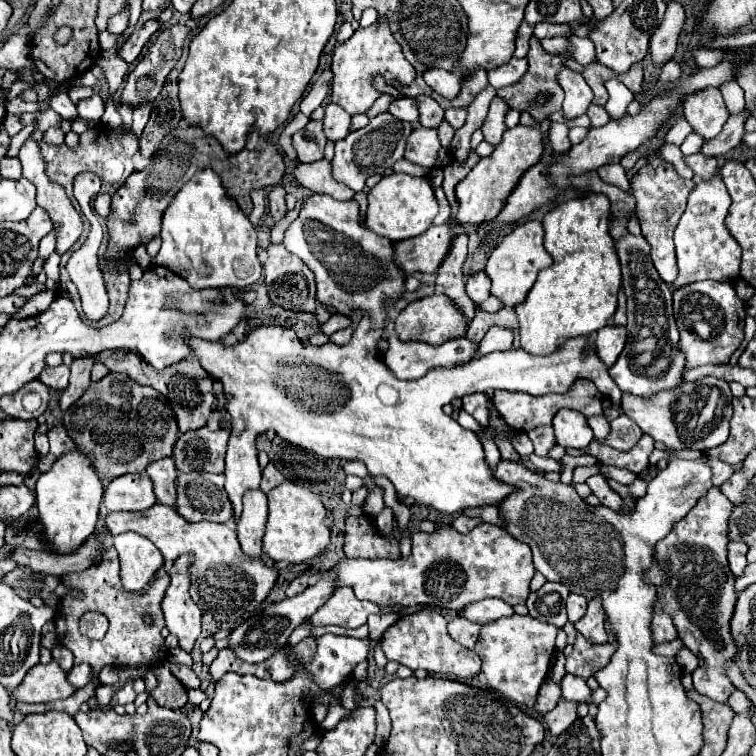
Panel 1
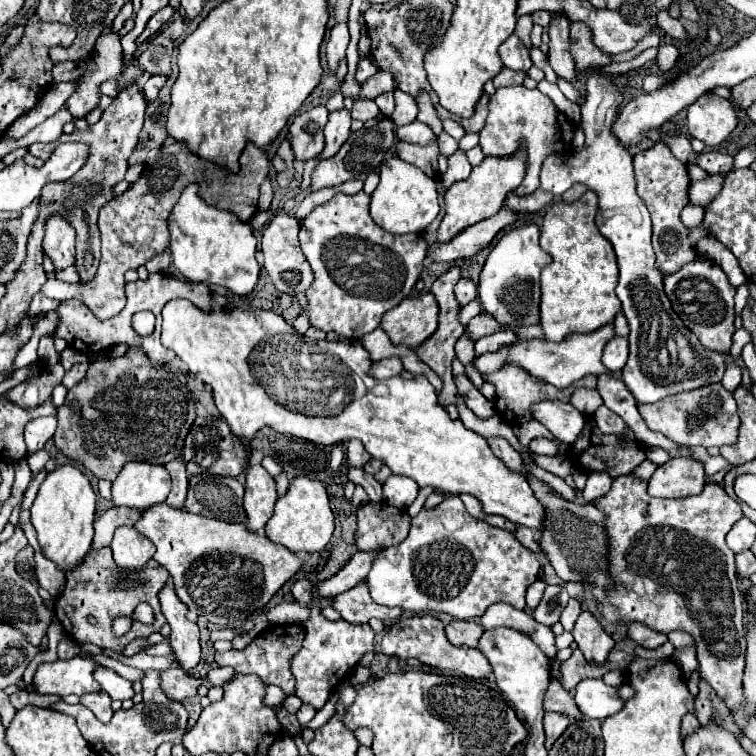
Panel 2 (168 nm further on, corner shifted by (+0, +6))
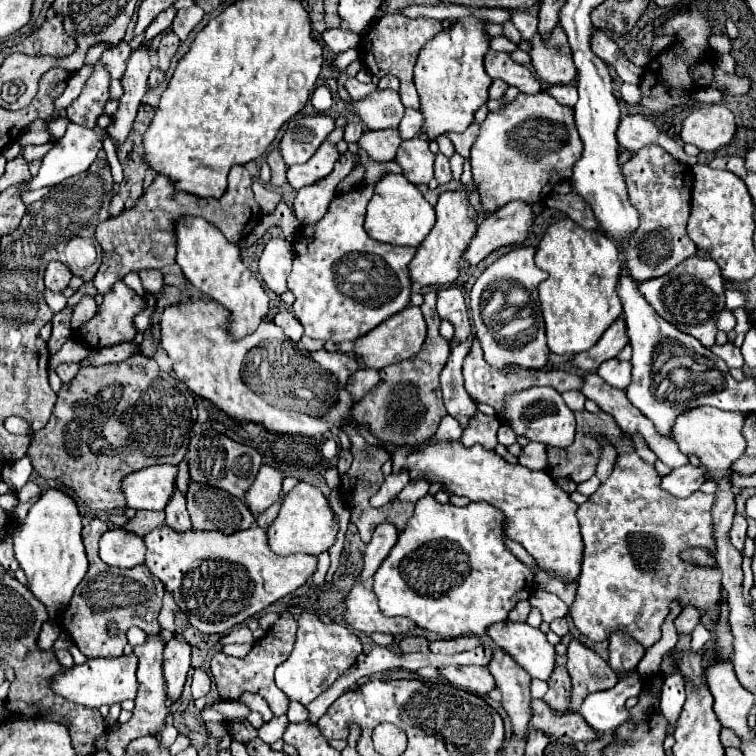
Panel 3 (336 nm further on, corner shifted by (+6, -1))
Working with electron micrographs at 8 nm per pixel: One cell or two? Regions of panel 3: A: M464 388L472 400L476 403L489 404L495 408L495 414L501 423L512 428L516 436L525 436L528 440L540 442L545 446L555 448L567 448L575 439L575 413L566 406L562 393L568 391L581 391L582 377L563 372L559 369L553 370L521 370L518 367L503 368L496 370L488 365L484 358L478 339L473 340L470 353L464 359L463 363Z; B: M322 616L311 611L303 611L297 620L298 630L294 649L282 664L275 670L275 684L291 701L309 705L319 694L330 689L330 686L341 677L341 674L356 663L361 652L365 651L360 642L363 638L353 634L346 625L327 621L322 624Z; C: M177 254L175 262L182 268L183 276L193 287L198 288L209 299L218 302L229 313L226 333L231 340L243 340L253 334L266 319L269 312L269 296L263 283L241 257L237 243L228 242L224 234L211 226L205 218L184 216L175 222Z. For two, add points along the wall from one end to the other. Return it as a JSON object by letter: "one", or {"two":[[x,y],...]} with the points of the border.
{"A":{"two":[[560,394],[550,385],[532,385],[511,392],[504,399],[504,416],[501,421]]},"B":"one","C":"one"}

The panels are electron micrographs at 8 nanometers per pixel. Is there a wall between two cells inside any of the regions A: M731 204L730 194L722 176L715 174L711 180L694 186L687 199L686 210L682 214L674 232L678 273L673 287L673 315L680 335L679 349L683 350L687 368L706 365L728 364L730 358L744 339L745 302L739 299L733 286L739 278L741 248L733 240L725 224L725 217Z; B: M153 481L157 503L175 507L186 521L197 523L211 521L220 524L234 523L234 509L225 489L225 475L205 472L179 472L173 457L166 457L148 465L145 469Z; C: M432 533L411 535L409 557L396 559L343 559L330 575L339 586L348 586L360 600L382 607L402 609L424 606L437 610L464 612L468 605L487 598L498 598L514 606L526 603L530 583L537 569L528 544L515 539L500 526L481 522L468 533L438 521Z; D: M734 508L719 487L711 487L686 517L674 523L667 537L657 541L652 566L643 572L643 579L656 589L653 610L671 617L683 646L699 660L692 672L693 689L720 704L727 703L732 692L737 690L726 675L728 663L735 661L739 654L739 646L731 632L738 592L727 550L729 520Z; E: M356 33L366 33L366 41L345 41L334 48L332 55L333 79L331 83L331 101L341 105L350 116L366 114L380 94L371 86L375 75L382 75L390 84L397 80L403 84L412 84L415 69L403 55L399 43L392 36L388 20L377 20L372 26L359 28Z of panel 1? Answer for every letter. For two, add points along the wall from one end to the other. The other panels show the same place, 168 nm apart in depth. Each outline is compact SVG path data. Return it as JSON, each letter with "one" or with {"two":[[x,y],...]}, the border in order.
{"A":{"two":[[733,282],[706,278],[693,280],[673,290]]},"B":{"two":[[179,472],[176,475],[175,506]]},"C":"one","D":"one","E":"one"}

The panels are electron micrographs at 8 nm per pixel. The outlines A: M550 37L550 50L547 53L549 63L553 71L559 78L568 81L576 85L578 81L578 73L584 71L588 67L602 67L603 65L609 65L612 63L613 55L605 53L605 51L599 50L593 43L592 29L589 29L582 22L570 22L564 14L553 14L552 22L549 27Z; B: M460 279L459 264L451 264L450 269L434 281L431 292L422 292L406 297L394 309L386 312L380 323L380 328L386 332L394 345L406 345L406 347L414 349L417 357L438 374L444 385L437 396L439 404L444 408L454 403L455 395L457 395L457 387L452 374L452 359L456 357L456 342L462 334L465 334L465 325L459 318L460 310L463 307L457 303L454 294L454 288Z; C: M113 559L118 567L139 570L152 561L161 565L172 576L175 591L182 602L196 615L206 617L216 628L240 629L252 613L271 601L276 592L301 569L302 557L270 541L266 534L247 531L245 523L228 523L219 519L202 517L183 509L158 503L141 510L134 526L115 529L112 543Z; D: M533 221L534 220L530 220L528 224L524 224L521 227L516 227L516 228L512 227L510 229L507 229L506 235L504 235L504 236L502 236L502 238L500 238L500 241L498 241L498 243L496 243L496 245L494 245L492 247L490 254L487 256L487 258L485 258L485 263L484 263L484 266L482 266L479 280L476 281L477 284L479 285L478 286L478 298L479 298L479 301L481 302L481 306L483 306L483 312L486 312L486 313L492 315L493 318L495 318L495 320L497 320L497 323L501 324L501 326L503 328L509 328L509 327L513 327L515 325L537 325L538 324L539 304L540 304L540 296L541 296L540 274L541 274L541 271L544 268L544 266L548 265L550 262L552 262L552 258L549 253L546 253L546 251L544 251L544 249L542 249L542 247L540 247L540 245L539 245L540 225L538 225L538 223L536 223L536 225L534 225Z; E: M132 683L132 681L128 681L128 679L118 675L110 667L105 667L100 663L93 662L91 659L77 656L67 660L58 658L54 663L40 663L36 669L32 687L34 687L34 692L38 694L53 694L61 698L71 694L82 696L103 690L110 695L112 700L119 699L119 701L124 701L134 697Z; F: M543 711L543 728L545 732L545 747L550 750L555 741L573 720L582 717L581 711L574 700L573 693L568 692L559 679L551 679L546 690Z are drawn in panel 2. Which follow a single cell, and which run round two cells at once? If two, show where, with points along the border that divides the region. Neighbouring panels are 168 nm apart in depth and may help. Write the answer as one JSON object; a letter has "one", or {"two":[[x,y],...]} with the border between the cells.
{"A":{"two":[[570,22],[568,49],[575,67],[579,71]]},"B":{"two":[[432,292],[439,310],[437,326],[433,333],[415,350]]},"C":{"two":[[133,528],[143,534],[154,545],[153,560]]},"D":"one","E":{"two":[[95,662],[92,677],[101,689]]},"F":{"two":[[545,712],[565,713],[572,720]]}}

